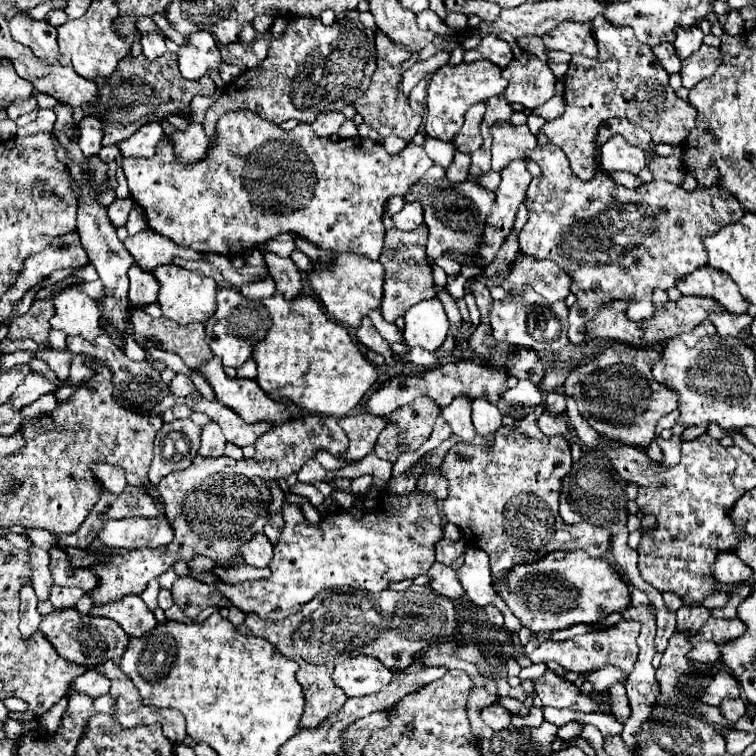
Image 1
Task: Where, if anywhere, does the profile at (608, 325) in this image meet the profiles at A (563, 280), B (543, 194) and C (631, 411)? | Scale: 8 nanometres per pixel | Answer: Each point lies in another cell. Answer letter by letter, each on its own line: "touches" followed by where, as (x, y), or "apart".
A: apart
B: touches (624, 312)
C: touches (638, 346)

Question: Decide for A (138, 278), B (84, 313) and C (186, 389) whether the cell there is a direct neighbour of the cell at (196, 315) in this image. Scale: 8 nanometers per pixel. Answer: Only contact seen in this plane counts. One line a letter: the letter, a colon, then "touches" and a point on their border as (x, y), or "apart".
A: touches (159, 284)
B: apart
C: apart

